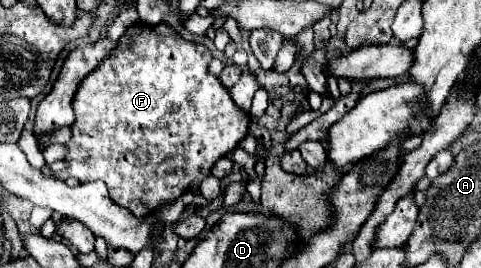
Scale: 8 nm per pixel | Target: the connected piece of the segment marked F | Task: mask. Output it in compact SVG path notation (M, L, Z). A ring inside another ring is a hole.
M137 23L133 27L127 29L127 33L121 37L121 47L117 47L117 51L111 51L99 65L95 71L91 71L79 85L75 97L73 97L73 111L75 111L75 123L71 125L71 139L67 143L67 155L65 155L65 163L67 163L67 169L63 169L59 173L57 179L67 179L67 177L75 177L79 179L81 183L87 183L87 181L105 181L107 187L109 187L109 195L113 199L113 203L117 203L119 207L125 207L129 211L133 211L133 215L137 217L143 217L143 215L149 215L149 213L155 213L155 209L159 205L163 205L165 201L173 201L177 197L181 197L185 191L189 191L191 183L201 183L207 175L211 175L211 169L215 165L217 159L229 155L237 145L239 141L247 135L249 131L249 115L245 111L241 111L229 91L221 85L221 81L215 77L215 75L209 75L209 63L211 63L213 55L211 55L211 49L207 45L201 45L201 43L193 43L193 41L185 41L181 39L169 25L161 23L161 25L147 25L147 23ZM129 35L133 35L133 45L131 47L125 47L125 39L129 39Z

